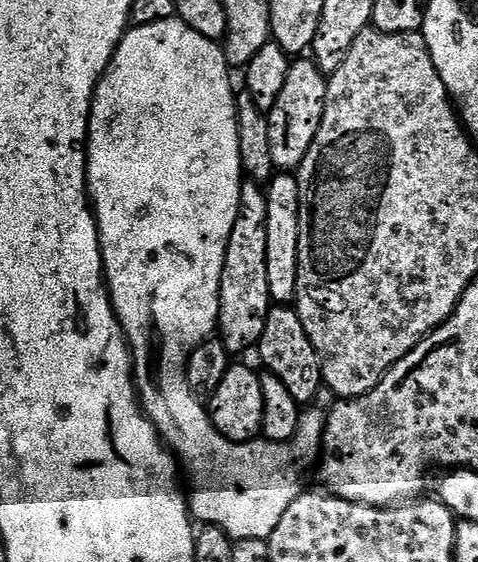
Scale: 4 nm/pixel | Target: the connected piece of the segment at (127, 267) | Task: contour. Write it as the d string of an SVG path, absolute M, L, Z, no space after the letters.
M177 18L177 19L175 19L175 20L167 20L167 21L166 21L166 22L150 22L150 26L132 26L132 27L129 27L129 28L128 28L128 29L127 29L127 31L125 31L125 34L124 34L124 36L123 36L123 38L121 38L121 40L120 40L120 44L119 44L119 45L118 45L118 46L117 46L117 47L116 47L116 53L114 53L114 55L112 55L112 61L110 61L110 63L109 63L109 64L108 64L108 69L107 69L107 70L106 70L106 71L104 71L104 73L103 73L103 74L102 74L102 78L101 78L101 79L100 79L100 80L99 80L99 81L98 81L98 82L97 82L97 84L96 84L96 93L94 93L94 95L92 95L92 109L91 109L91 110L90 110L90 118L89 118L89 119L88 119L88 142L87 142L87 145L86 145L86 147L87 147L87 149L88 149L88 195L89 195L89 197L90 197L90 199L91 199L91 202L92 202L92 210L93 210L93 212L95 212L95 214L96 214L96 225L97 225L97 226L98 226L98 234L99 234L99 235L100 235L100 249L101 249L101 250L102 250L102 262L103 262L103 263L104 263L104 278L105 278L105 281L106 281L106 287L107 287L107 290L108 290L108 297L110 297L110 298L111 298L111 299L112 299L112 308L113 308L113 310L115 310L115 311L116 311L116 316L117 316L117 318L119 318L119 319L120 319L120 325L121 325L121 326L122 326L122 330L123 330L123 331L124 331L124 337L125 337L125 338L126 338L126 339L127 339L127 340L128 340L128 347L129 347L129 349L130 349L130 351L131 351L131 353L132 353L132 375L133 375L133 377L134 377L134 379L135 379L135 381L136 381L136 395L137 395L137 396L139 396L139 398L140 398L140 406L141 406L141 408L143 408L143 409L144 409L144 414L145 414L145 416L147 416L147 418L148 418L148 420L149 420L149 421L150 421L150 423L151 423L151 424L153 424L153 426L155 426L155 428L156 428L156 430L157 430L157 432L159 432L159 433L160 433L160 439L161 439L161 440L163 440L163 441L164 441L164 443L165 443L165 445L167 445L167 447L168 447L168 448L169 448L169 449L171 449L171 451L172 451L172 452L173 452L173 453L174 453L174 455L175 455L175 457L176 457L176 459L177 459L177 461L179 461L179 463L180 463L180 464L181 464L181 465L182 465L182 468L183 468L183 471L184 471L184 472L185 472L185 473L186 473L186 476L187 476L187 472L186 472L186 471L188 471L188 476L189 476L189 478L190 478L190 479L192 479L192 492L191 492L191 491L189 491L189 492L188 492L188 493L187 493L187 498L188 498L188 506L189 506L189 509L190 509L190 511L191 511L191 513L192 513L192 515L193 515L193 517L195 517L195 519L196 519L196 520L197 520L197 521L199 521L199 523L200 523L200 524L201 524L201 525L204 525L204 526L211 526L211 527L214 527L214 528L221 528L221 530L222 530L222 531L224 531L224 532L225 532L225 534L227 534L227 536L230 536L230 537L232 537L232 539L233 539L233 541L237 541L237 540L268 540L268 539L269 539L269 538L270 538L270 534L274 534L274 530L275 530L275 529L276 529L276 527L278 527L278 522L279 522L279 520L281 520L281 519L282 519L282 514L286 514L286 509L288 509L288 508L289 508L289 506L290 506L290 502L294 502L294 501L295 501L295 500L297 500L297 498L299 498L299 497L300 497L300 494L301 494L301 491L302 491L302 485L300 485L300 459L302 459L302 458L303 458L303 456L305 456L305 458L306 458L306 459L308 459L308 460L312 460L312 459L314 459L314 460L313 460L313 461L315 461L315 460L316 460L316 459L317 459L317 457L319 457L319 456L320 456L320 455L321 455L321 452L322 452L322 445L323 445L323 443L324 443L324 432L325 432L325 431L326 431L326 429L328 429L328 412L327 412L327 411L325 411L325 409L323 409L323 410L322 410L322 409L320 409L320 408L316 408L316 407L317 407L317 406L312 406L312 407L309 407L309 408L308 408L308 409L307 409L307 411L305 411L305 412L304 412L304 413L303 413L303 415L301 415L301 417L300 417L300 431L299 431L299 432L297 432L297 434L296 434L296 438L295 438L295 440L293 440L293 441L291 441L291 442L289 442L289 443L286 443L286 444L275 444L275 443L274 443L274 441L273 441L273 440L266 440L266 439L263 439L263 438L257 438L257 439L254 439L254 440L250 440L250 441L248 441L248 443L247 443L247 444L236 444L236 443L235 443L235 442L234 442L234 441L232 441L232 440L227 440L227 439L226 439L226 438L225 438L225 436L223 436L223 435L222 435L222 434L218 434L218 430L217 430L217 429L216 429L216 427L215 427L215 426L214 426L214 422L213 422L213 421L212 421L212 419L210 419L210 417L209 417L209 416L208 416L208 409L207 409L207 407L205 407L205 405L204 405L204 404L203 404L203 403L201 403L201 401L199 401L199 400L197 400L197 399L196 399L196 396L195 396L195 395L194 395L194 394L193 394L193 392L192 392L192 391L191 391L191 390L190 390L190 382L186 382L186 366L187 366L187 365L188 365L188 359L189 359L189 358L190 358L190 354L191 354L191 353L192 353L192 351L193 351L193 350L194 350L194 349L196 349L196 347L197 347L197 346L198 346L198 345L200 345L200 343L202 343L202 342L203 342L203 340L206 340L206 339L209 339L209 337L211 337L211 336L212 336L212 335L213 335L213 333L215 333L215 332L216 332L216 331L217 331L217 328L218 328L218 321L219 321L219 318L220 318L220 283L221 283L221 282L222 282L222 266L223 266L223 265L224 265L224 259L225 259L225 258L226 258L226 246L227 246L227 245L228 245L228 239L229 239L229 238L230 238L230 230L234 230L234 218L238 218L238 206L239 206L239 205L240 205L240 186L241 186L241 183L242 183L242 169L241 169L241 166L240 166L240 151L239 151L239 150L238 150L238 122L237 122L237 121L236 121L236 109L237 109L237 107L238 107L238 96L237 96L237 93L235 93L235 94L234 94L234 93L232 93L232 80L231 80L231 78L230 78L230 77L228 77L228 72L229 72L229 73L230 73L230 65L229 65L229 62L228 62L228 59L227 59L227 58L225 58L225 56L224 56L224 50L223 50L223 47L221 47L221 45L220 45L220 44L219 44L219 43L217 43L217 41L214 41L214 40L211 40L211 39L210 39L210 38L202 38L202 34L198 34L198 30L190 30L190 26L186 26L186 22L185 22L185 21L184 21L184 20L182 20L182 19L179 19L179 18Z

